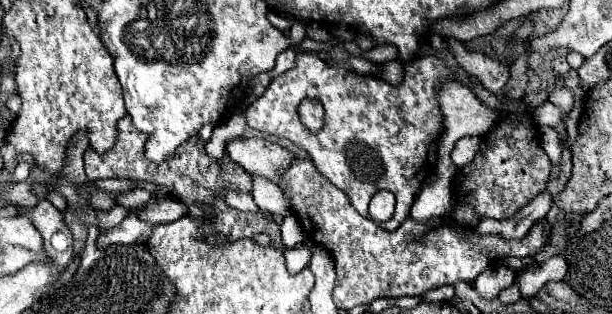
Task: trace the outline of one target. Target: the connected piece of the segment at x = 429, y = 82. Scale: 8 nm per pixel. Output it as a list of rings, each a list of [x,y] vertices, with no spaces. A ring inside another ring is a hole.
[[[297,53],[295,67],[275,77],[265,93],[249,105],[245,117],[251,129],[265,135],[275,133],[305,149],[317,173],[341,189],[359,215],[369,217],[367,205],[377,191],[391,191],[397,199],[395,215],[381,227],[393,231],[409,215],[425,175],[431,175],[435,169],[437,139],[445,133],[437,91],[455,79],[455,71],[435,55],[409,63],[403,81],[389,85],[371,75],[329,67],[311,53]],[[307,97],[321,101],[325,109],[325,125],[317,135],[311,135],[297,119],[297,107]]]

